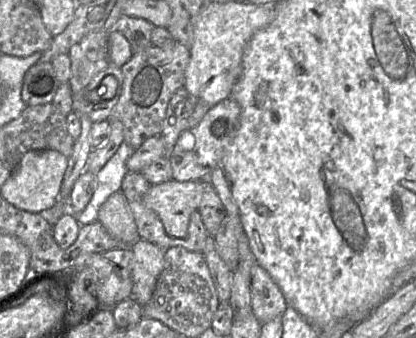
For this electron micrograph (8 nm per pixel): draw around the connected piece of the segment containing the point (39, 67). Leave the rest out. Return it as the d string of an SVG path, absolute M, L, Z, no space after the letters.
M37 62L23 77L22 99L27 106L52 103L60 83L51 62Z

